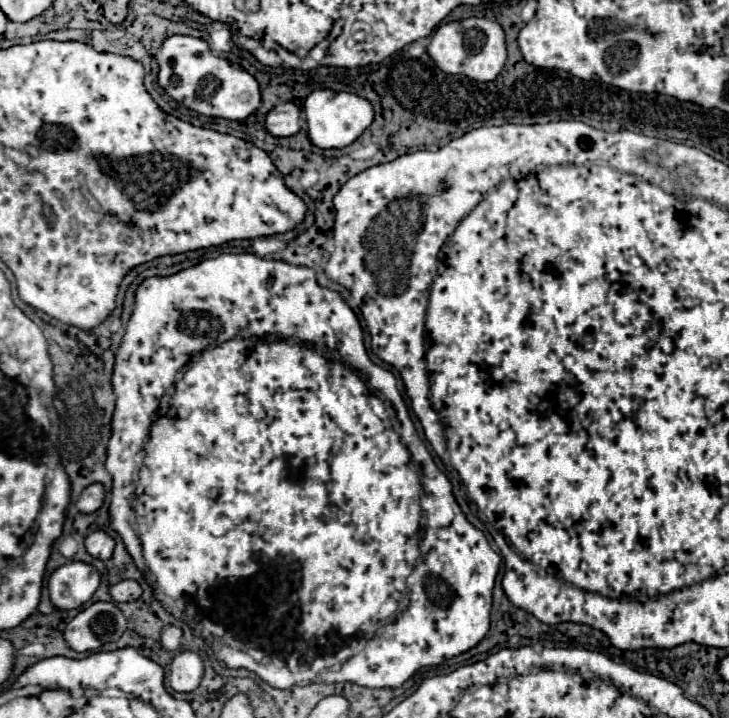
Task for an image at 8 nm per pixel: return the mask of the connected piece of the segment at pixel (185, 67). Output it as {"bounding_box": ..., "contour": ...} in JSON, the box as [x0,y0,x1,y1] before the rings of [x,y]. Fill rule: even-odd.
{"bounding_box":[156,35,260,121],"contour":[[[172,35],[158,49],[156,61],[160,67],[160,87],[172,99],[184,103],[188,109],[200,115],[242,121],[260,107],[260,89],[256,79],[242,67],[230,65],[226,59],[212,55],[208,43],[202,39],[188,35]]]}

